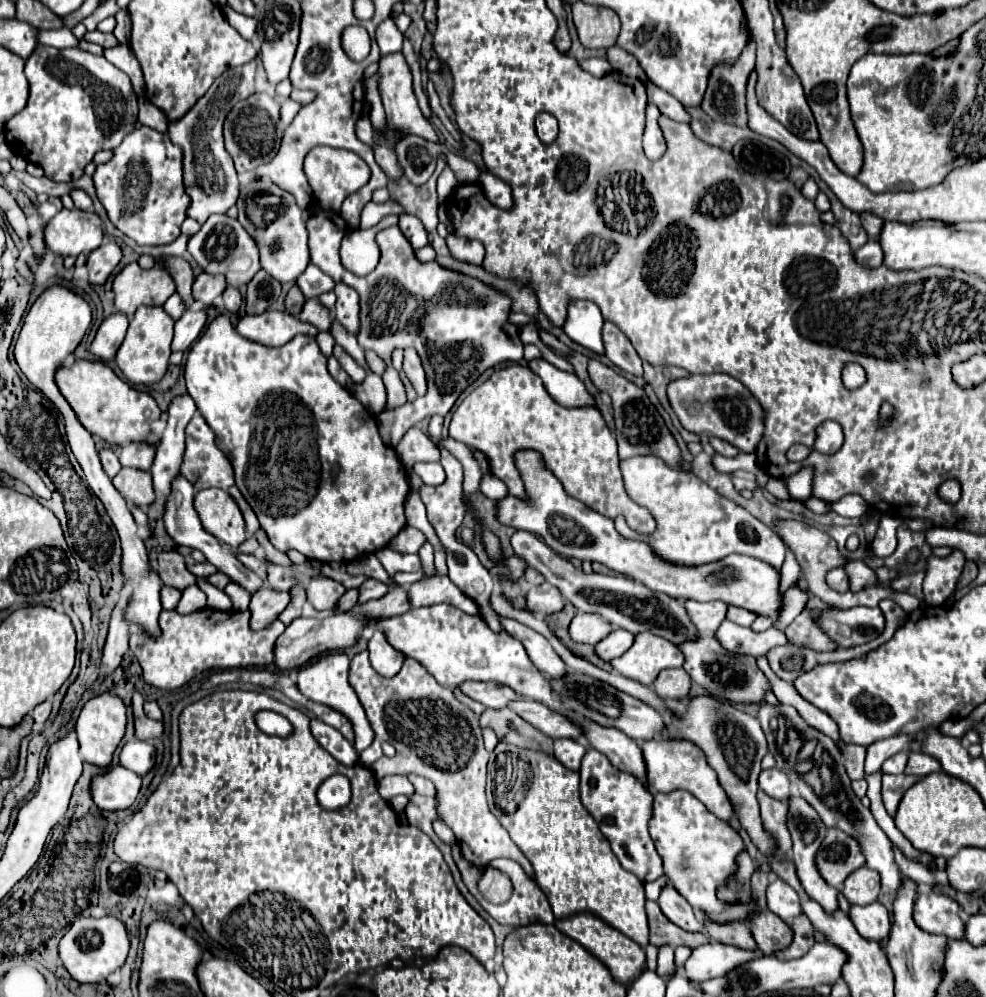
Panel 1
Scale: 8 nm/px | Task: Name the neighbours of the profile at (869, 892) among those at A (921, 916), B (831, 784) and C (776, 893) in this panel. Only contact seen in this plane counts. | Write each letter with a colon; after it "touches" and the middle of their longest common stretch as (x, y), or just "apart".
A: apart
B: touches (876, 871)
C: apart

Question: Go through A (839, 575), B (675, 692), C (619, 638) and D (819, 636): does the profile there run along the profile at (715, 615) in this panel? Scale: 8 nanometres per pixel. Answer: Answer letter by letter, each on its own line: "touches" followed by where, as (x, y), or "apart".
A: apart
B: apart
C: apart
D: apart

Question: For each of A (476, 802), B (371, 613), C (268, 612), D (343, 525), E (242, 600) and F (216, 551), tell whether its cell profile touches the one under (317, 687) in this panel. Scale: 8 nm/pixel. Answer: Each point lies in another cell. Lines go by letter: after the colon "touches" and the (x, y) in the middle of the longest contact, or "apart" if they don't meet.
A: touches (360, 702)
B: touches (329, 652)
C: apart
D: apart
E: apart
F: apart

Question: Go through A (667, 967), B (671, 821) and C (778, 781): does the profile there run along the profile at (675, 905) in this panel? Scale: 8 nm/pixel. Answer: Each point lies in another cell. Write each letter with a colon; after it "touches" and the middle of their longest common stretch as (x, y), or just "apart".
A: apart
B: touches (684, 899)
C: apart

